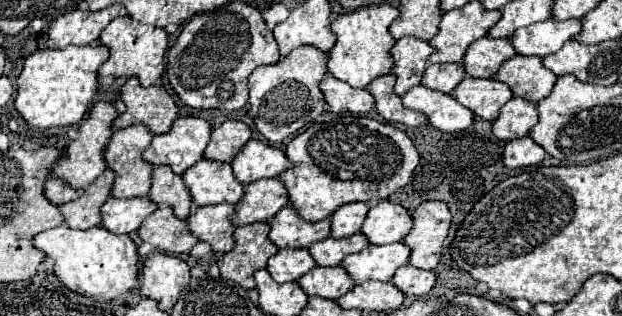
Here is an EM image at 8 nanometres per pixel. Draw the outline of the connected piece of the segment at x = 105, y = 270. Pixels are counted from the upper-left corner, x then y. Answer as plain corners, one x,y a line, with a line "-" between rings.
62,224
58,228
40,232
40,236
34,238
34,246
46,252
46,256
56,262
52,270
62,284
88,298
114,300
138,286
138,246
128,234
112,234
104,226
94,226
90,230
74,230

